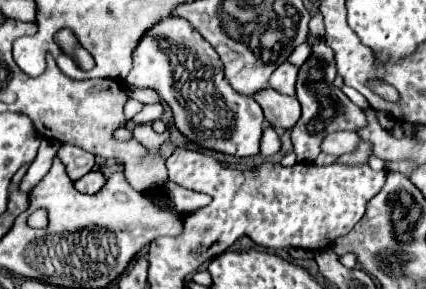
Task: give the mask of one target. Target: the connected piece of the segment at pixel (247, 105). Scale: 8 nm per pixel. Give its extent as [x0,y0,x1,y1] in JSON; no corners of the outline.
[126,16,264,156]

